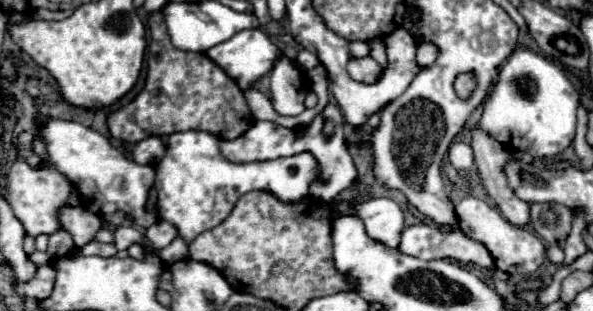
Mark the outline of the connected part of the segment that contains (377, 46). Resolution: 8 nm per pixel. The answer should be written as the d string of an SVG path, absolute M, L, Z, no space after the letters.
M375 38L371 42L367 42L371 46L371 56L381 64L381 66L387 66L387 56L385 56L385 44L381 38Z

